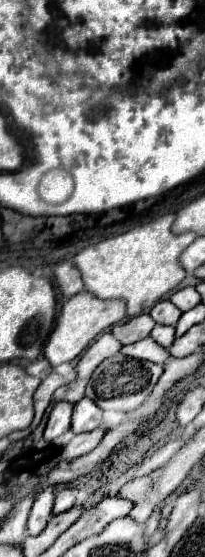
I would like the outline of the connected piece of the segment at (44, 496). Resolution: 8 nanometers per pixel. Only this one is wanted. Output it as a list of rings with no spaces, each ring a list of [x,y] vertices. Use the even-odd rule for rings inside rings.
[[[48,487],[34,499],[34,505],[28,517],[28,535],[38,535],[44,531],[52,515],[52,503],[54,503],[54,487]]]

